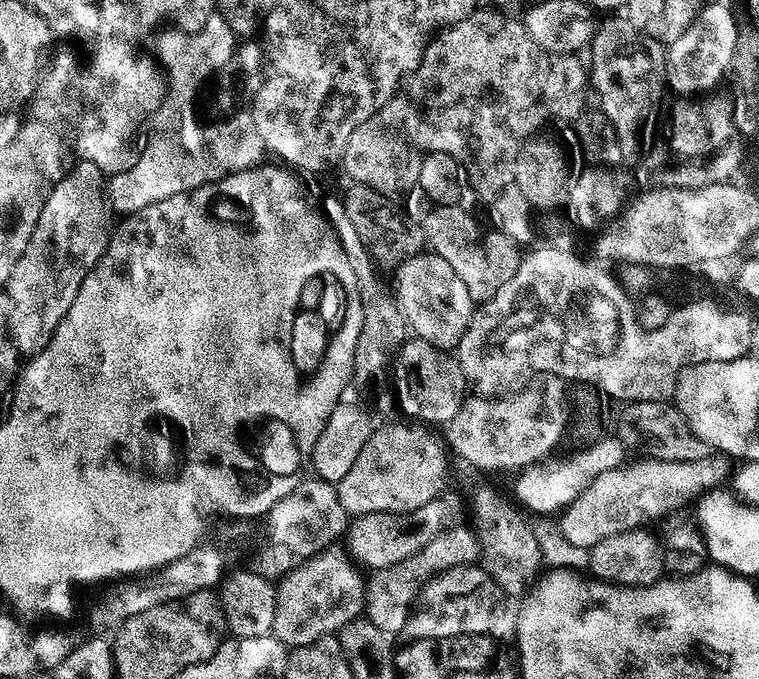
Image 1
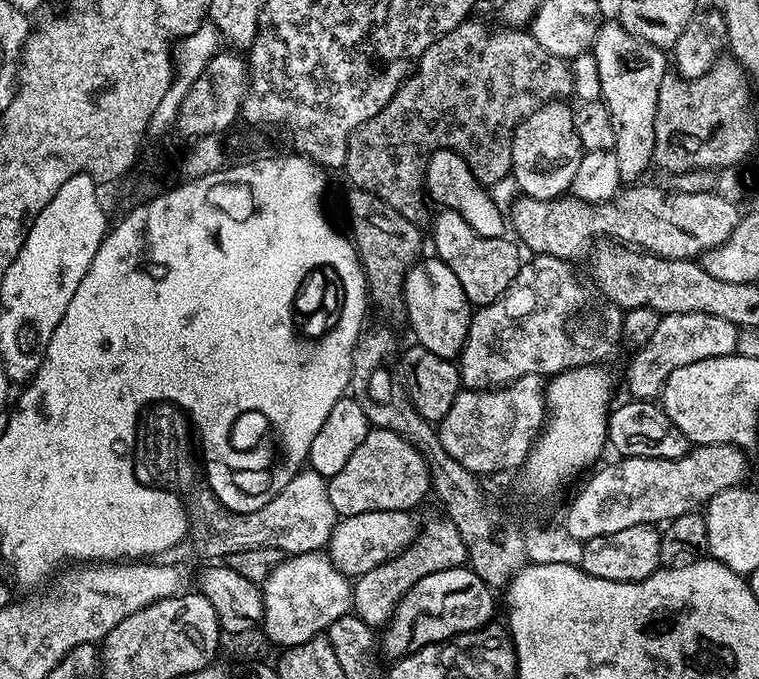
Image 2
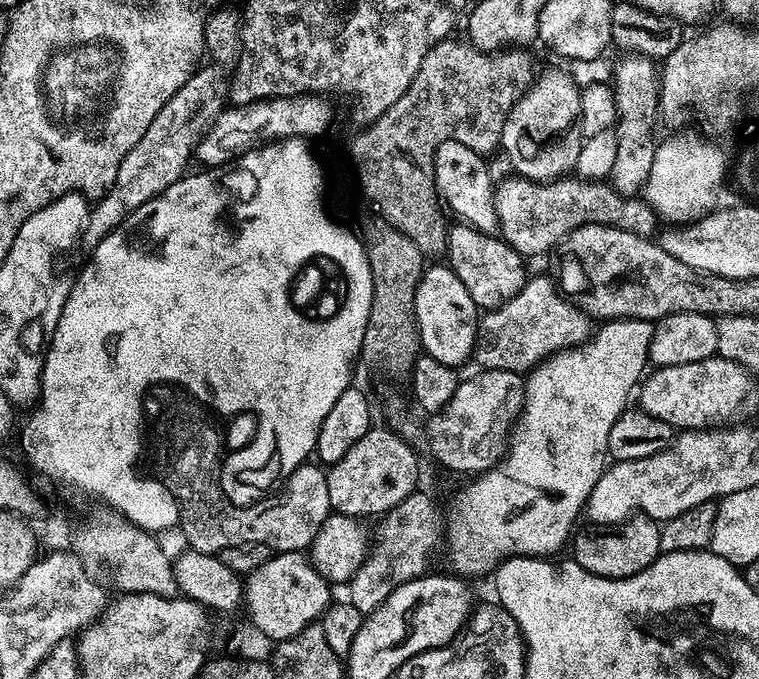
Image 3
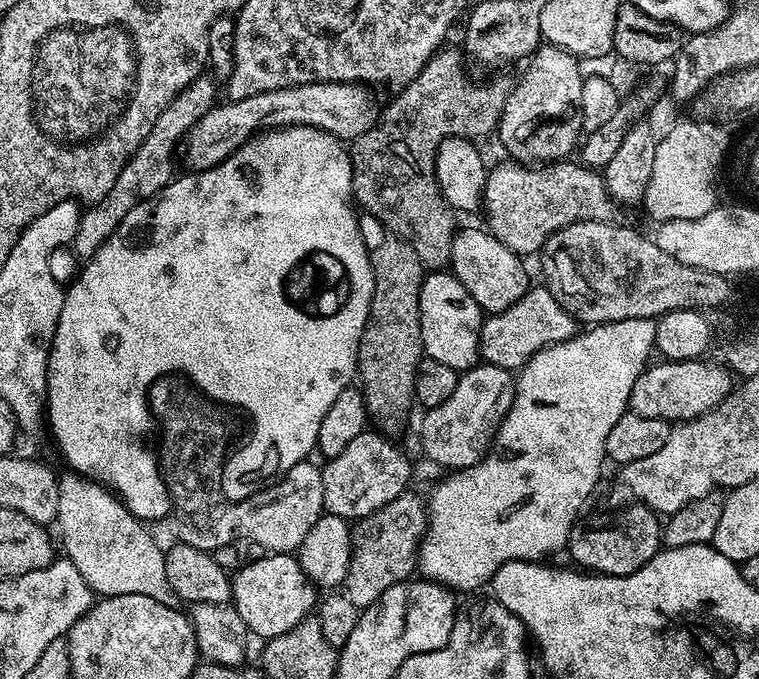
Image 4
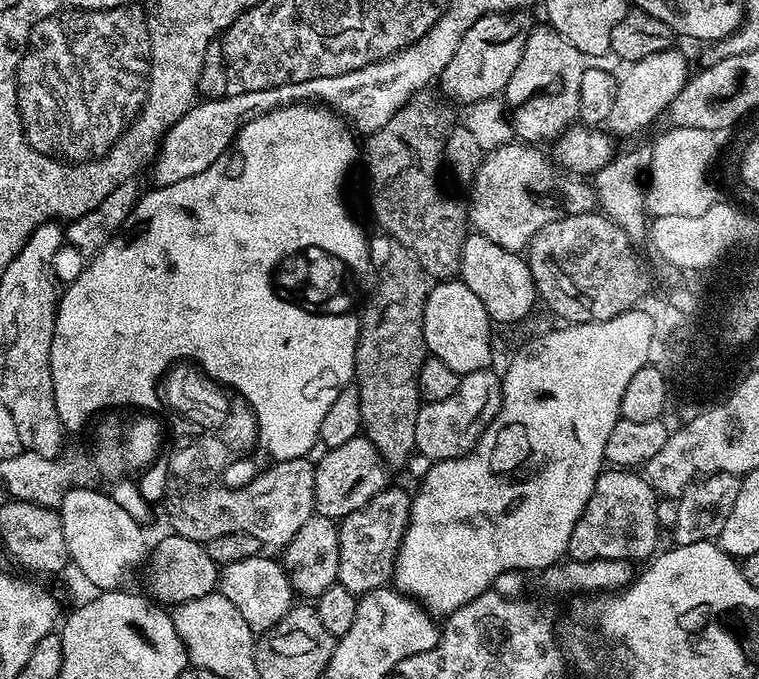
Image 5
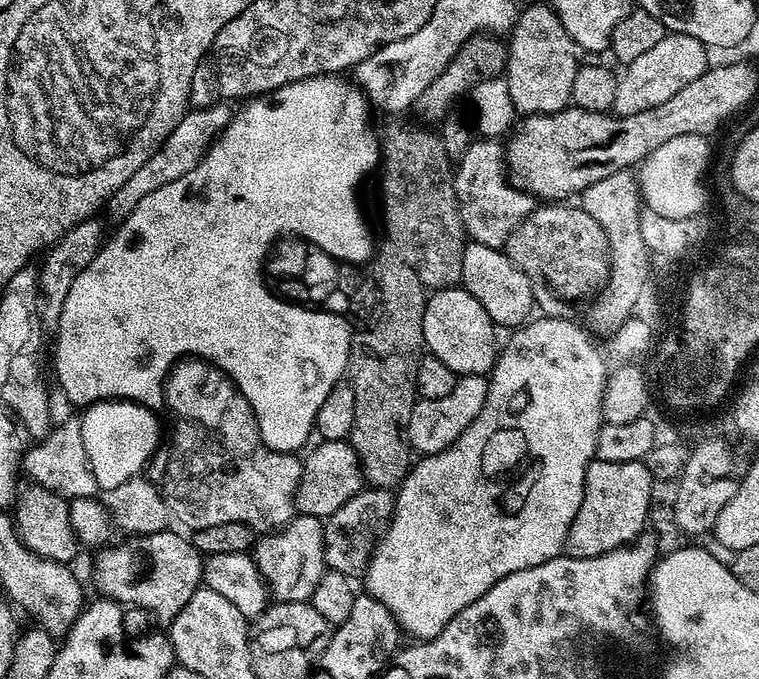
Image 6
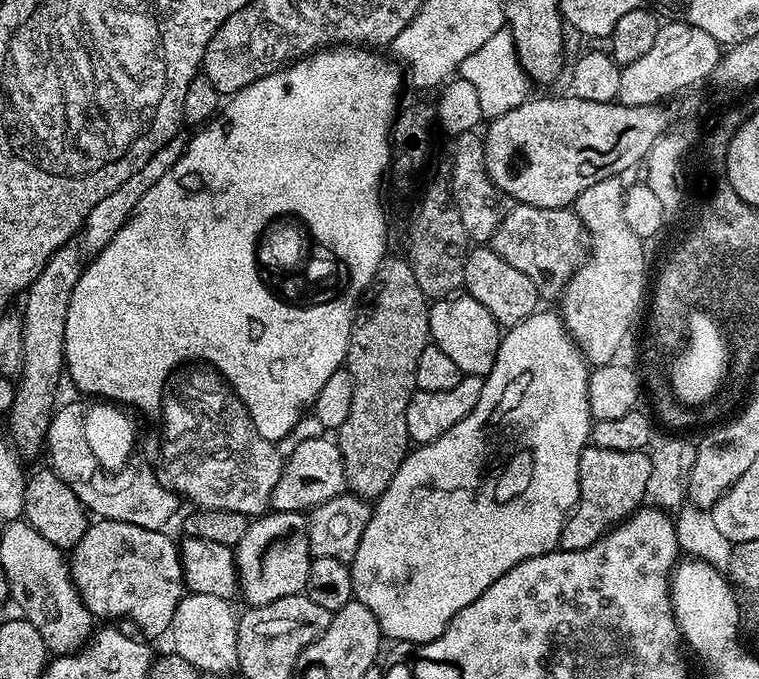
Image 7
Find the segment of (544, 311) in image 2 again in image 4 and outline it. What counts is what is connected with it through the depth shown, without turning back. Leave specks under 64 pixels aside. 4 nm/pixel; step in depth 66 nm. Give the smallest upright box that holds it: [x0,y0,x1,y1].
[480,286,578,370]

